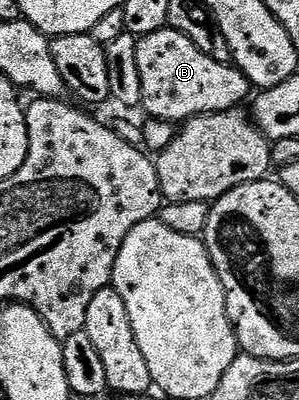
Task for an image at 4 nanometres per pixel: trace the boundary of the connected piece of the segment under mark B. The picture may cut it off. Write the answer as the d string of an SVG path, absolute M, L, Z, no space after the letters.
M165 26L156 33L148 33L138 39L136 49L136 66L140 68L140 89L142 90L143 112L147 111L150 119L163 119L166 123L181 124L197 115L215 115L217 111L233 111L249 100L252 88L246 80L246 74L230 63L221 63L208 57L184 33L176 33L170 26Z

